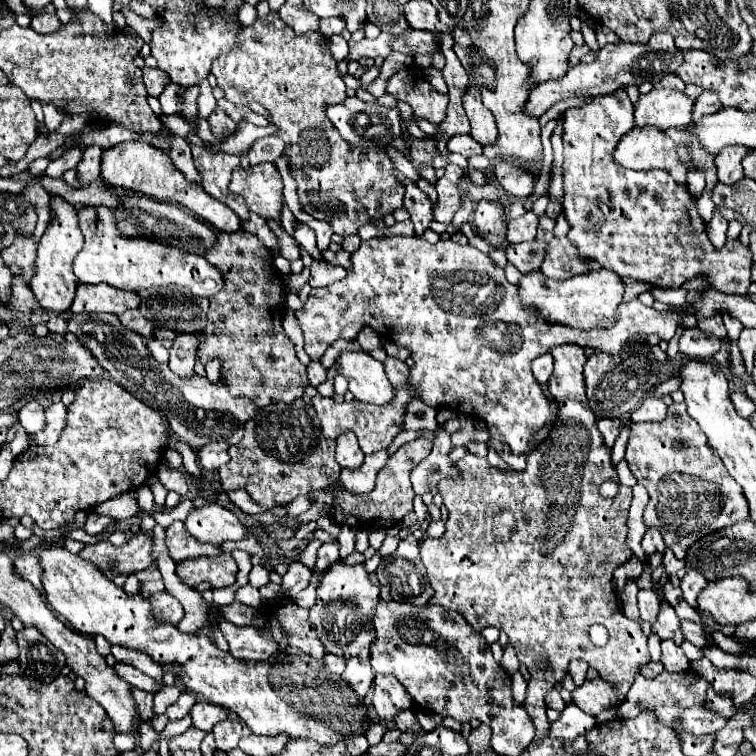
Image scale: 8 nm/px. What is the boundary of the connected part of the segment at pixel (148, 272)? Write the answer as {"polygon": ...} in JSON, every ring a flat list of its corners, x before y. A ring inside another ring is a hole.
{"polygon":[[87,206,77,212,81,232,85,236,83,250,73,260,73,272,83,284,109,284,121,290,139,290,153,286,179,284,189,288,195,296,215,296,223,288,221,272,207,264,203,256,183,252,175,246,161,244,149,238,131,238,119,232,115,214,105,206]]}

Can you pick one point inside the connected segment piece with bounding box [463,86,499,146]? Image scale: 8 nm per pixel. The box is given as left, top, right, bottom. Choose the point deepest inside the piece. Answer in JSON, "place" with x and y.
{"place":[483,129]}

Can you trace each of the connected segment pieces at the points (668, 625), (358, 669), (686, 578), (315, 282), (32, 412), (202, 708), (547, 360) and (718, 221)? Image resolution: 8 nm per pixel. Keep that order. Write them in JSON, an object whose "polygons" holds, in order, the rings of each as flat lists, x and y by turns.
{"polygons":[[[669,604,661,606,661,612,657,616,657,620,653,622,653,634,657,634,661,640,671,638,675,642,675,646,681,646,685,636,681,632,681,620,677,618,675,610]],[[351,658,351,660,347,660,347,668,343,672,343,678,351,684,351,688,359,696,365,696,375,680,375,672,369,662,361,662,359,658]],[[687,570,681,578,681,590,683,590,683,598,689,602,689,606,695,606,695,598,697,594,707,586,707,578,695,570]],[[313,262,311,264,311,276,309,276,309,284,313,288,319,286,327,286,333,284,337,280,343,280,343,276,347,276,345,268,341,266,331,266,329,262]],[[27,402,19,412,19,422,23,424,23,428,29,432,29,434,35,434,39,432,43,426,45,426,45,410,41,404,37,402]],[[197,702,193,708,191,708,191,720,193,720,193,726,199,728,199,730,205,730,205,732,211,732,211,728,225,720,227,718,227,712,225,708,219,708,215,704,209,704,209,702]],[[551,354,539,356,539,360,533,362,533,374,539,384,547,384,551,372,553,372,553,356]],[[715,210,711,222,707,224,707,236,715,248,721,248,725,244,725,232,727,232,727,220,721,218,721,214]]]}

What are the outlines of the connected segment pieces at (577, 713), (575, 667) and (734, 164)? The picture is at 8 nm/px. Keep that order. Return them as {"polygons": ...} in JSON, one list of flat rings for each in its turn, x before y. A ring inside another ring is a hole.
{"polygons":[[[567,704,567,708,563,710,561,718,551,722,549,728,549,738,565,738,565,740,573,740,577,736,581,736,583,732,589,732,591,726,595,726,595,718,585,714,581,708]],[[571,660,571,664,569,664,569,672,571,672,575,684,583,684,587,670,589,670,589,664,583,660]],[[727,148,715,158,717,166,717,180,721,184,735,184,743,178,743,168,741,160,745,156,745,148]]]}

